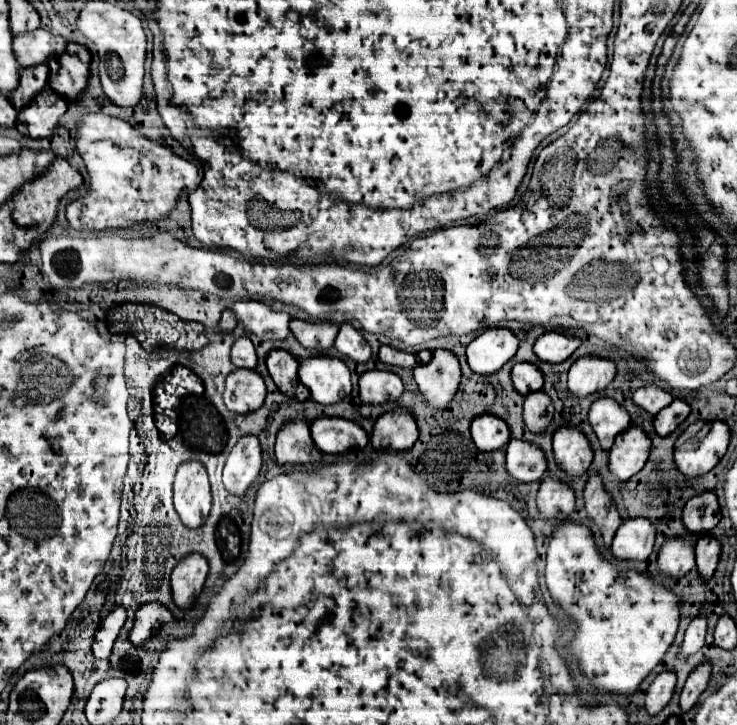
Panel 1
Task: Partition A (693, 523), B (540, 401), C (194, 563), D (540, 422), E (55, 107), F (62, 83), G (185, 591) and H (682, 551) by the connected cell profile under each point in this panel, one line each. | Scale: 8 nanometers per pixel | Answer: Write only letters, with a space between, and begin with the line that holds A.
A
B D
C G
E
F
H

